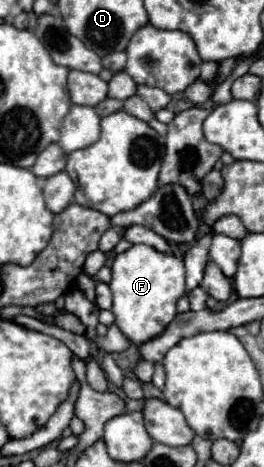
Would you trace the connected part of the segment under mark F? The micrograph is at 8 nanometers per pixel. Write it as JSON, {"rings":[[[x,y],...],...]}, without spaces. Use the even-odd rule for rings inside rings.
{"rings":[[[136,244],[116,256],[110,290],[114,296],[112,312],[116,316],[116,326],[130,342],[148,342],[160,336],[176,316],[176,302],[184,294],[184,262],[176,254],[168,256],[150,246]]]}

